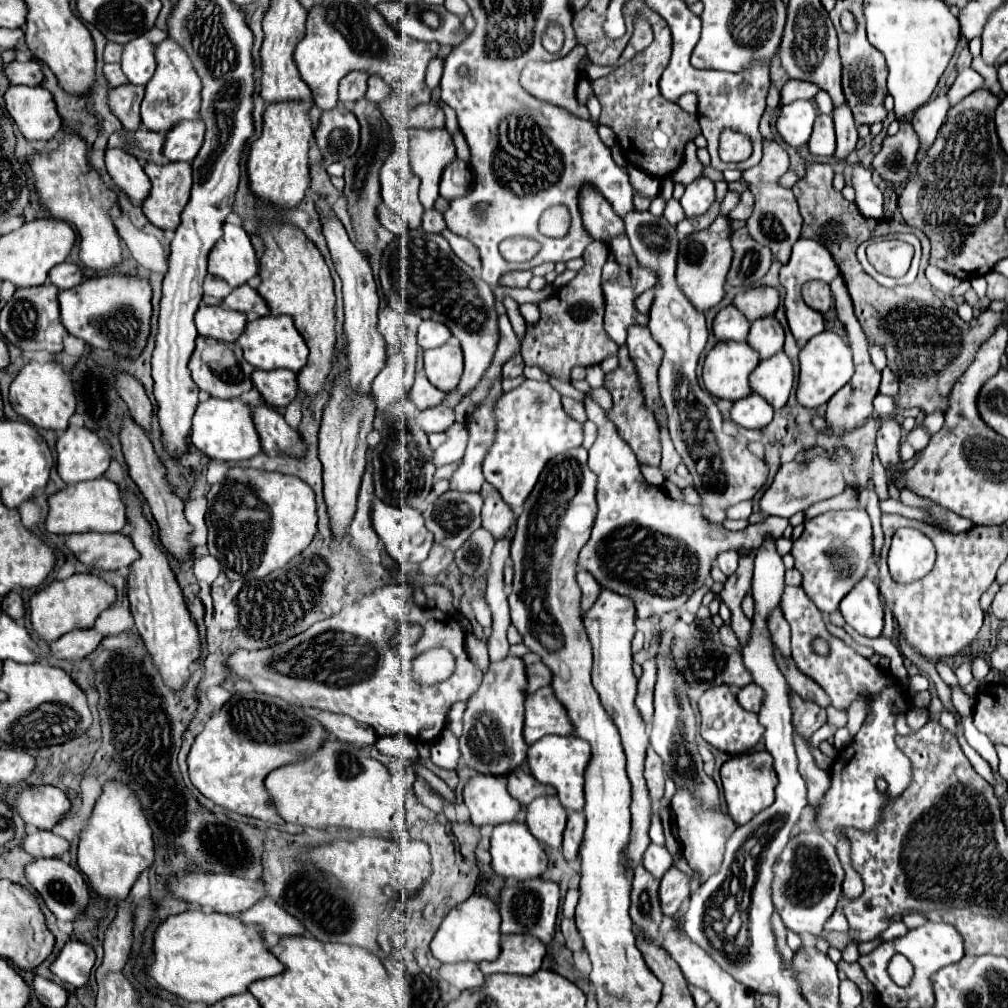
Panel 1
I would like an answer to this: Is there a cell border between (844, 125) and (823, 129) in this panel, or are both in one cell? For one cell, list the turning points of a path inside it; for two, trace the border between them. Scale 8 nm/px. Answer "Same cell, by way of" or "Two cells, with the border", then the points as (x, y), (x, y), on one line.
Two cells, with the border (832, 114), (834, 119), (834, 130), (836, 133), (836, 149), (833, 159)

